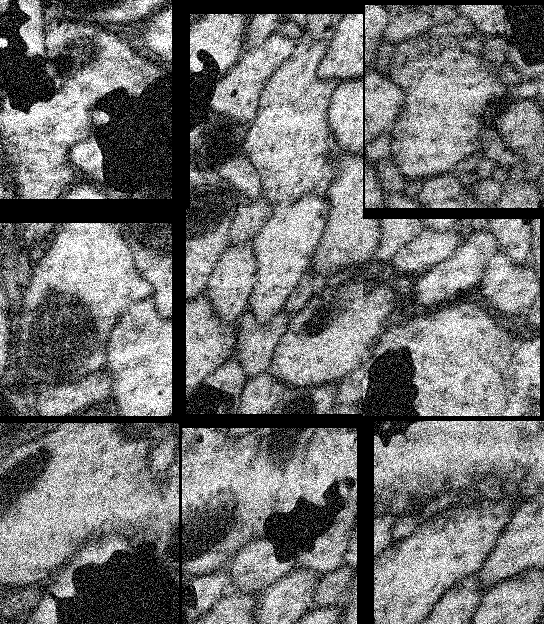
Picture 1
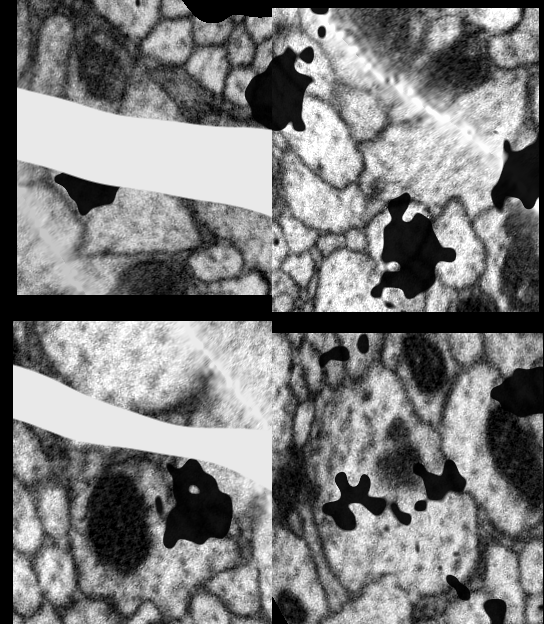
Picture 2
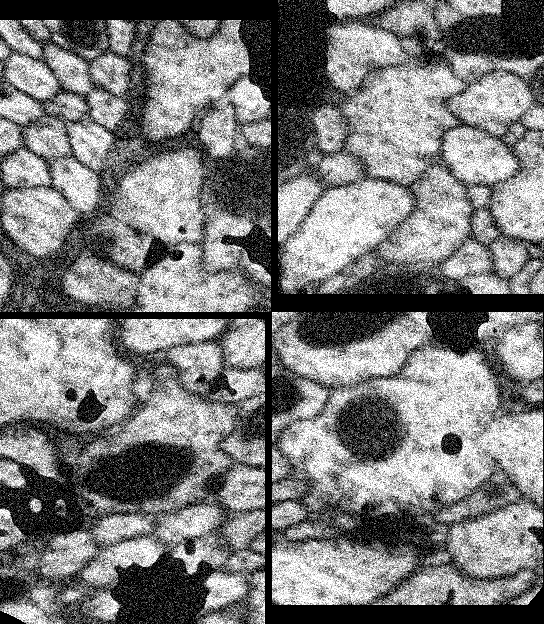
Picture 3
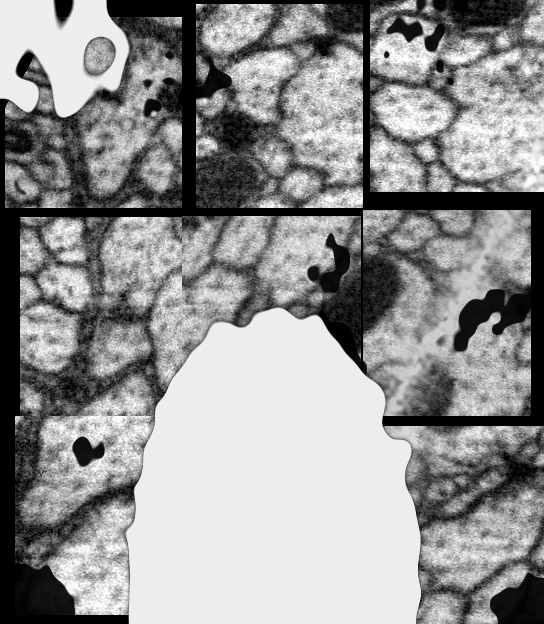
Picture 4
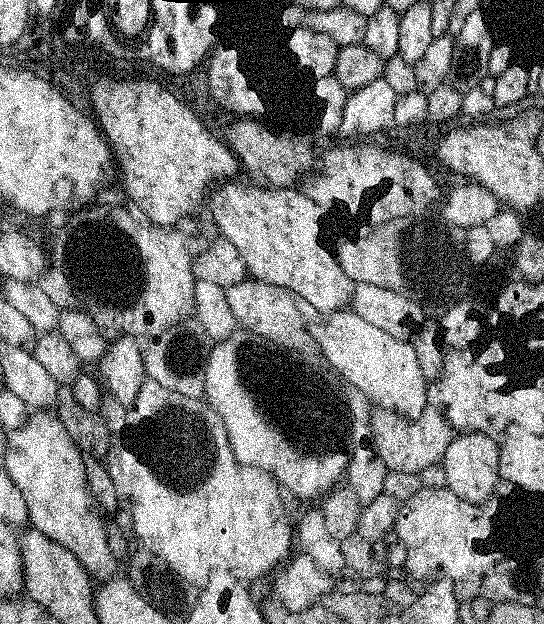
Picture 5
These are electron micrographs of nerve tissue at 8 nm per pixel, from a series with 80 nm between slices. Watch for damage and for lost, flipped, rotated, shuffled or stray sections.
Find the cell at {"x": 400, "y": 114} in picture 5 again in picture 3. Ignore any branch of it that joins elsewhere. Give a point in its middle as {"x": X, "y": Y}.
{"x": 108, "y": 111}

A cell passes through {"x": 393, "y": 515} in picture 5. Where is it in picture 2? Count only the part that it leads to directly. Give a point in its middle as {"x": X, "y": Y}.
{"x": 300, "y": 268}

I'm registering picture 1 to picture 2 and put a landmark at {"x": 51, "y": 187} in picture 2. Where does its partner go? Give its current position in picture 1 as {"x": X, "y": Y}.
{"x": 113, "y": 347}

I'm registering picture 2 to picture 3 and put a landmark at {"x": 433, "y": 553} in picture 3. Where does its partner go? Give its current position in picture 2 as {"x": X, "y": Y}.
{"x": 279, "y": 521}

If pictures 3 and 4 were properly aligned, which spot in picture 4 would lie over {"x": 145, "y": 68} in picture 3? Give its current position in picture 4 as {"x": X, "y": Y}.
{"x": 70, "y": 149}

